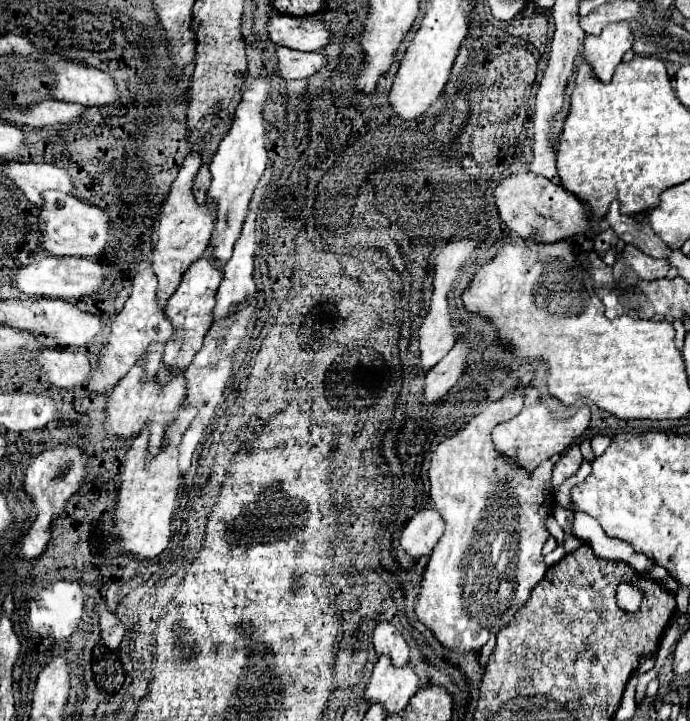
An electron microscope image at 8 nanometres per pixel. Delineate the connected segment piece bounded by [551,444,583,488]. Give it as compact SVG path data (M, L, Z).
M573 444L567 452L561 454L559 462L557 462L555 468L553 468L553 480L551 480L553 488L559 488L567 478L571 478L573 474L577 474L581 462L583 462L581 450L579 450L577 444Z

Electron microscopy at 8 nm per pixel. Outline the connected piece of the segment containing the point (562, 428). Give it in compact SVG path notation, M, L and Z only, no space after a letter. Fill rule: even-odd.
M537 402L537 406L523 408L507 424L495 426L491 436L493 436L493 442L495 442L495 446L501 454L517 458L517 462L527 470L535 470L541 460L549 460L551 456L561 454L563 450L567 450L587 430L589 418L591 418L591 408L589 406L581 406L567 420L557 420L543 402Z

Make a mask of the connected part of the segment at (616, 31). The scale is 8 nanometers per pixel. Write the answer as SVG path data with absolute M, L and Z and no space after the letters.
M629 20L611 22L603 28L599 36L585 38L585 52L583 56L593 66L593 72L599 80L609 82L617 64L621 62L623 54L633 48L633 28Z

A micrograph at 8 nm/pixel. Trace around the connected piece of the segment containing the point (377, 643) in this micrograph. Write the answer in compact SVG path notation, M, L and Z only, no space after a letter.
M379 622L373 632L373 646L377 654L389 654L395 666L403 666L409 662L409 644L397 634L391 622Z

